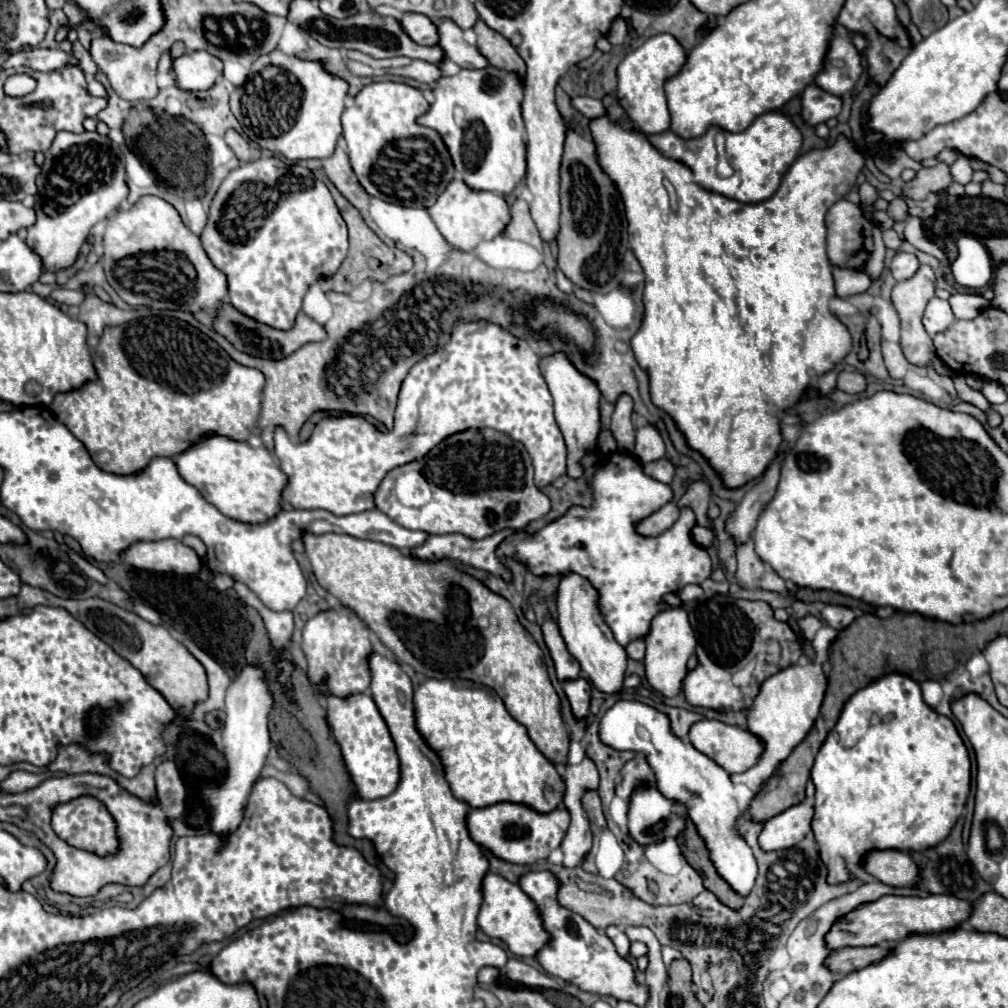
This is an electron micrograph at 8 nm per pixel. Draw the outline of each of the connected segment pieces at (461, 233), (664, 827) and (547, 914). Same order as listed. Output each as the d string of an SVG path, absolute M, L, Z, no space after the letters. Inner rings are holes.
M454 178L452 184L438 196L438 200L428 208L430 218L442 236L458 250L472 250L478 242L492 240L496 234L502 234L510 222L510 208L500 194L494 192L474 192L462 180Z
M654 786L638 788L630 798L628 832L642 846L662 842L684 830L686 816L682 804L662 796Z
M528 872L518 878L518 886L536 904L544 930L550 936L548 944L544 944L544 948L534 956L534 960L544 968L546 974L562 978L564 982L570 982L580 990L598 996L614 996L618 1000L628 1000L638 1006L644 1006L648 998L648 988L634 982L634 968L628 960L616 954L612 940L600 936L600 932L592 924L588 924L588 920L584 920L580 914L560 906L560 880L552 872Z

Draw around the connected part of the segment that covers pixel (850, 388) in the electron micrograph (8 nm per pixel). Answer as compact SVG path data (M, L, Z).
M842 370L838 374L838 380L836 380L836 388L842 390L842 392L848 392L848 394L858 394L866 388L866 380L860 372L846 372Z

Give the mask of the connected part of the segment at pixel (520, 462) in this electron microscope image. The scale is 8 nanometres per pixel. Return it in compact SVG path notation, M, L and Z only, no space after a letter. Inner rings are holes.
M466 430L454 434L422 460L394 468L380 482L374 504L388 518L408 530L424 530L428 534L464 534L470 538L486 538L500 530L522 530L530 522L550 512L550 500L534 484L534 468L528 452L520 442L512 440L498 430ZM418 470L432 488L432 500L420 508L408 508L398 502L394 494L394 480L400 472Z

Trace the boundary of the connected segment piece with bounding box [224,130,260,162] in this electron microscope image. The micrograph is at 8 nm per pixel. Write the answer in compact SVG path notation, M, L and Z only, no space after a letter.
M228 130L224 138L226 138L226 144L238 156L240 162L252 162L252 160L258 160L260 158L260 150L258 148L252 148L236 130Z

